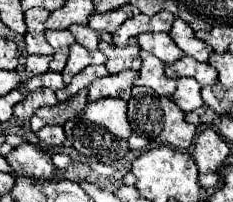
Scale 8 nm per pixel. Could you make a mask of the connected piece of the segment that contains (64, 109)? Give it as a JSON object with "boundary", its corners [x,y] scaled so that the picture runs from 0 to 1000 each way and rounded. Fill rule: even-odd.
{"boundary":[[[361,436],[335,465],[318,465],[309,485],[292,485],[283,505],[258,505],[240,525],[163,535],[129,589],[129,644],[155,653],[206,614],[275,624],[300,584],[326,584],[335,564],[352,564],[369,505],[378,505],[378,446]]]}

